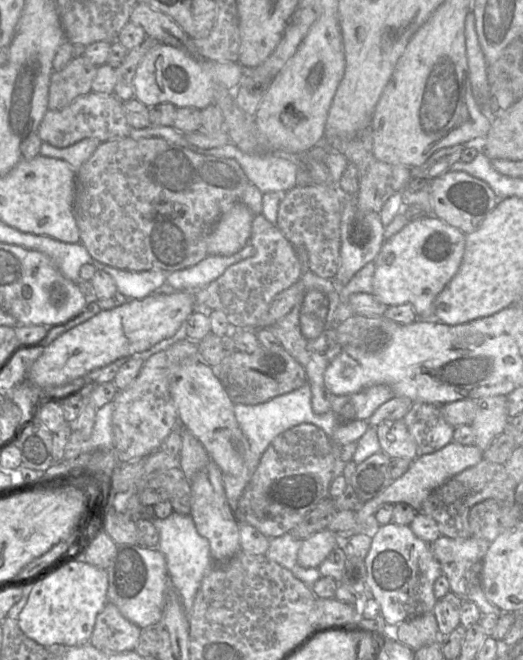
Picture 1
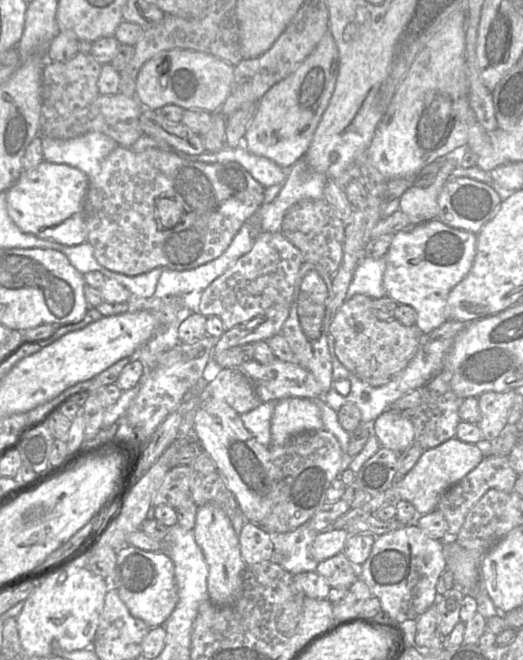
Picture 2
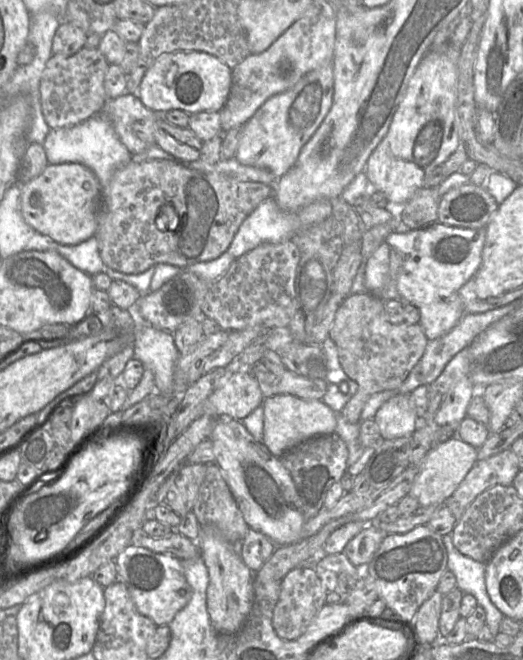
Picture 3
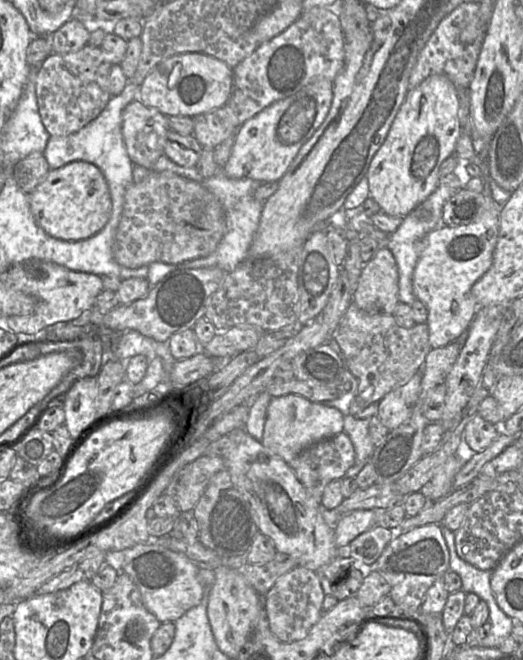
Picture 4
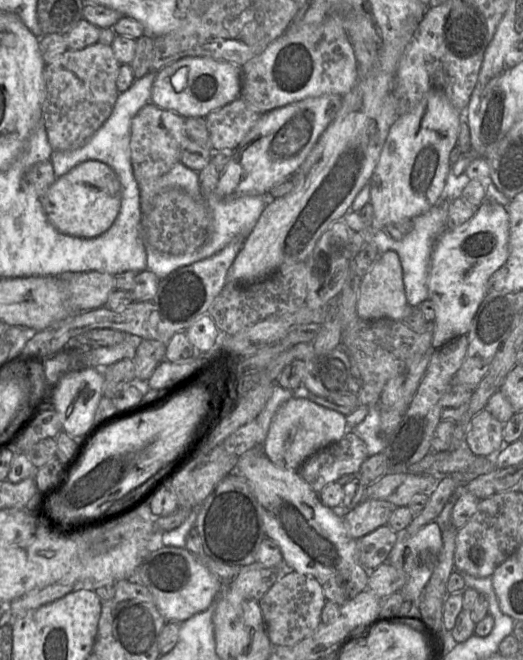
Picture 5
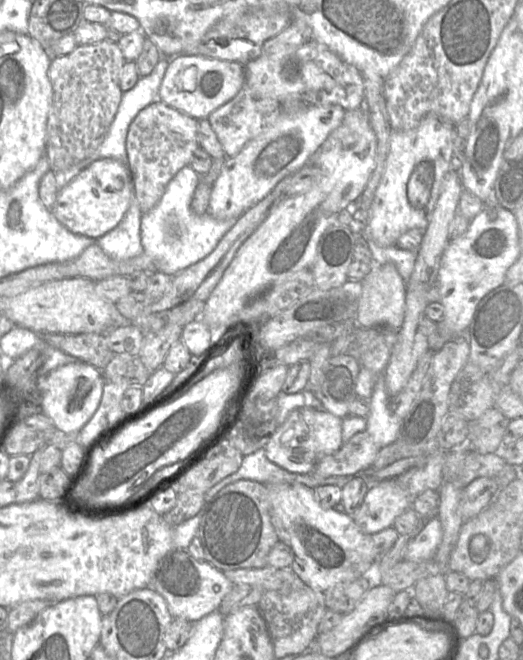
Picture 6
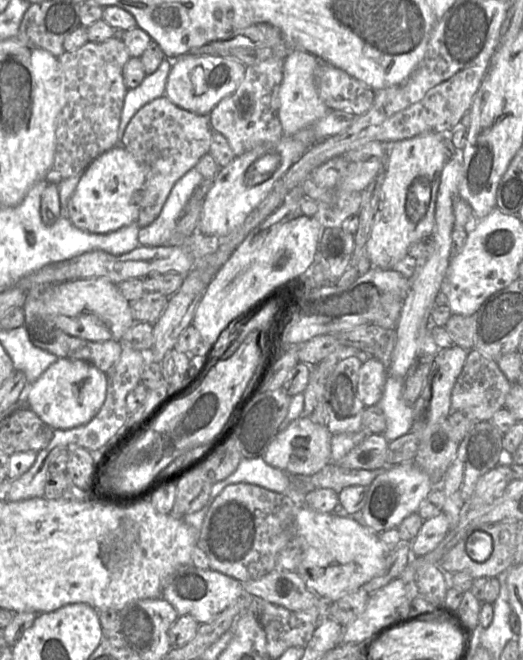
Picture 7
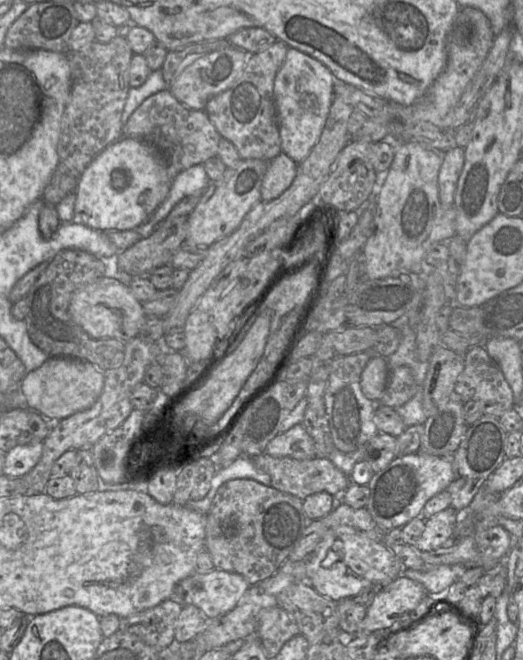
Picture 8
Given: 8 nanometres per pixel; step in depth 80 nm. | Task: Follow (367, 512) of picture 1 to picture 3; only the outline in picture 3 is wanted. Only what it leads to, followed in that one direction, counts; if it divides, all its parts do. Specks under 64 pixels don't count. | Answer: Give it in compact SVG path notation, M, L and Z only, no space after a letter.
M454 436L434 447L419 463L409 495L419 502L421 507L443 504L457 489L467 473L478 461L478 449Z

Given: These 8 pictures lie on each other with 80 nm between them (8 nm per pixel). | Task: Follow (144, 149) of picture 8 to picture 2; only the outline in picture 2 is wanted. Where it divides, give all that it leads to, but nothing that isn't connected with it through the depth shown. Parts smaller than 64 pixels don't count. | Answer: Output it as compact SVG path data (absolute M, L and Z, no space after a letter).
M44 160L31 170L22 169L18 180L5 191L8 214L25 233L66 246L82 244L88 237L84 218L88 186L88 176L79 169Z

